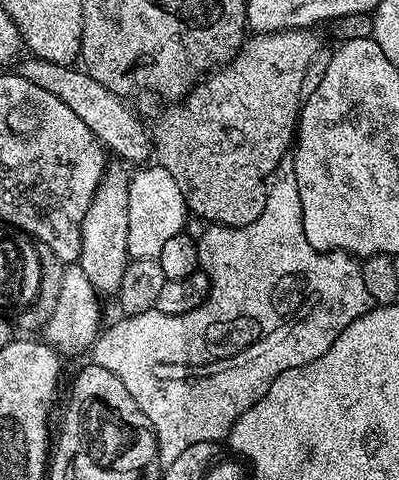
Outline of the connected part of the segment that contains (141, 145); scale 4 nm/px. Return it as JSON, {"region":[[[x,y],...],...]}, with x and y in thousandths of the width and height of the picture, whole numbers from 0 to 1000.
{"region":[[[83,113],[68,115],[68,119],[68,125],[48,123],[43,127],[48,133],[40,142],[40,156],[100,179],[100,188],[120,188],[120,196],[140,196],[140,204],[150,204],[150,213],[160,213],[160,221],[183,229],[201,246],[201,254],[211,254],[211,263],[221,263],[221,271],[231,271],[238,288],[253,292],[283,323],[288,317],[298,325],[288,325],[298,335],[313,338],[318,344],[356,346],[373,335],[366,331],[378,331],[378,269],[356,260],[353,246],[316,219],[323,215],[308,202],[251,179],[251,171],[241,171],[241,163],[231,163],[226,152],[203,140],[120,129]]]}

